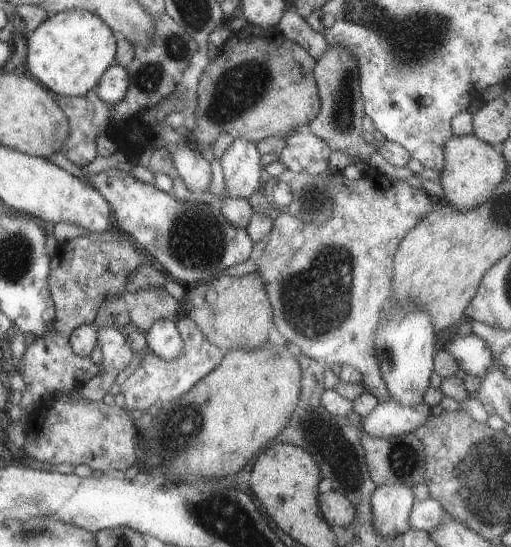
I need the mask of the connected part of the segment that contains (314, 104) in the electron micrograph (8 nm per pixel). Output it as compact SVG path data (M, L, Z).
M246 23L242 29L232 32L219 48L218 55L206 66L198 82L198 102L196 102L196 124L189 140L195 141L198 151L210 146L220 134L230 133L232 138L246 138L258 143L269 137L292 135L294 131L307 128L320 112L320 96L314 79L315 59L292 40L288 40L278 26L263 28Z

